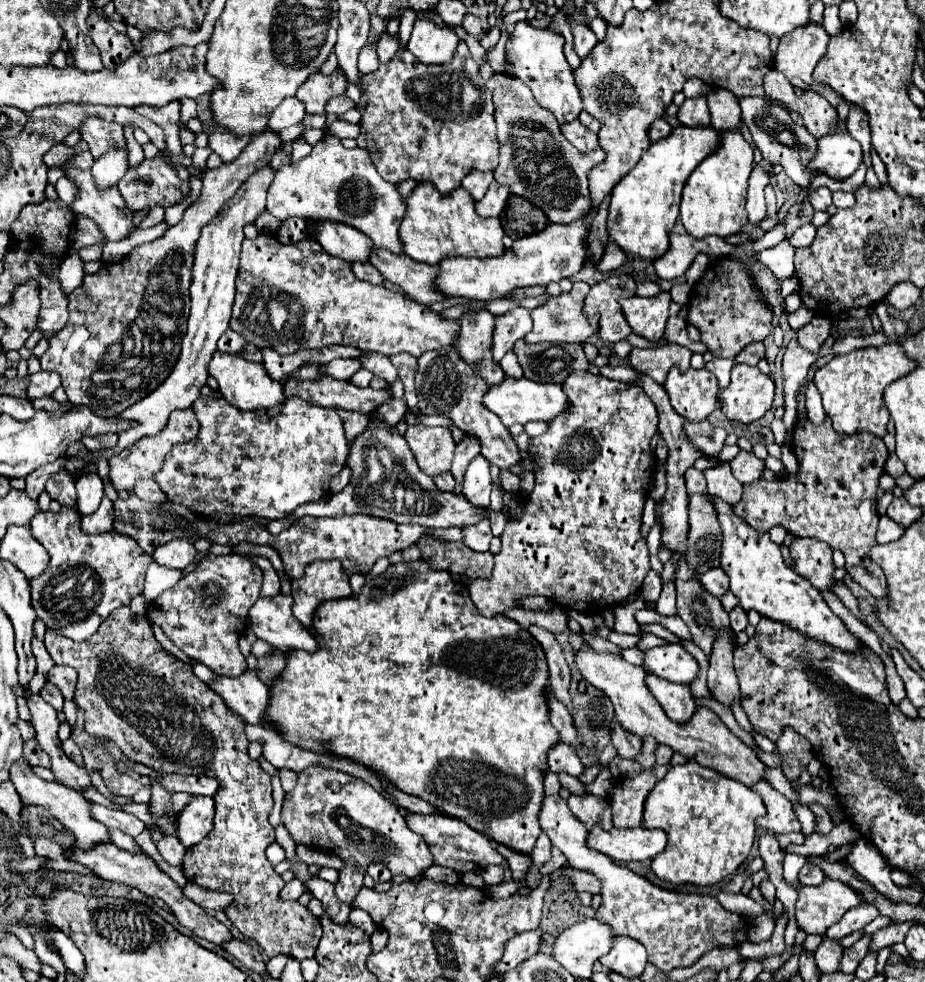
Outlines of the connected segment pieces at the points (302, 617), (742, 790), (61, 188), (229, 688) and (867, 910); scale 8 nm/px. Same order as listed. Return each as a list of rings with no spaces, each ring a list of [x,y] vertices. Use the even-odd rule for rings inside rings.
[[[315,561],[305,567],[303,577],[291,581],[293,615],[305,627],[311,627],[313,613],[323,601],[349,597],[351,593],[349,575],[339,561]]]
[[[689,759],[685,765],[673,765],[665,779],[661,779],[649,793],[643,811],[643,827],[661,829],[667,833],[665,851],[651,861],[653,873],[671,885],[689,883],[697,887],[707,887],[721,883],[747,859],[755,839],[755,819],[759,815],[765,815],[765,805],[761,797],[747,785],[735,779],[727,779],[717,771],[703,769],[699,763],[695,763],[695,759]]]
[[[61,177],[57,183],[55,183],[55,191],[59,195],[59,199],[67,205],[73,203],[75,195],[77,195],[77,187],[73,187],[73,183],[67,179],[67,177]]]
[[[247,669],[239,677],[219,677],[209,685],[223,697],[227,707],[243,717],[245,723],[265,727],[263,715],[269,703],[269,687],[257,677],[255,671]]]
[[[863,903],[861,907],[853,907],[847,911],[847,915],[843,915],[839,919],[839,923],[835,923],[833,927],[827,929],[827,937],[829,939],[841,939],[841,937],[851,935],[853,931],[861,931],[877,915],[879,915],[877,907],[871,907],[869,903]]]

